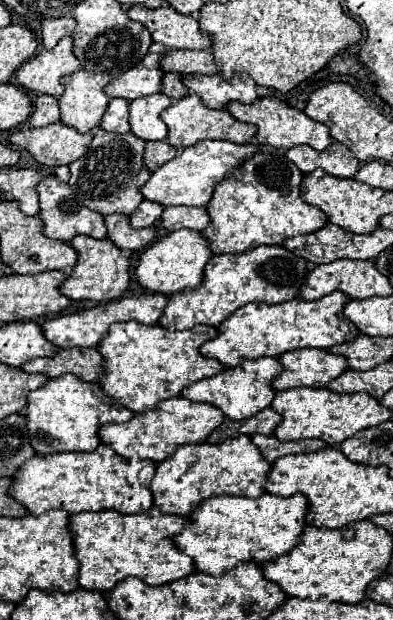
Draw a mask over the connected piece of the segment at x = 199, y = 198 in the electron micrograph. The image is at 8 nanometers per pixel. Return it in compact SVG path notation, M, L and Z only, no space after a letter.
M202 140L190 148L184 148L176 158L160 166L150 174L148 182L142 186L142 196L146 200L158 202L162 206L206 206L212 198L214 186L226 178L228 172L238 168L248 156L256 154L258 148L252 144L232 144L218 140Z

